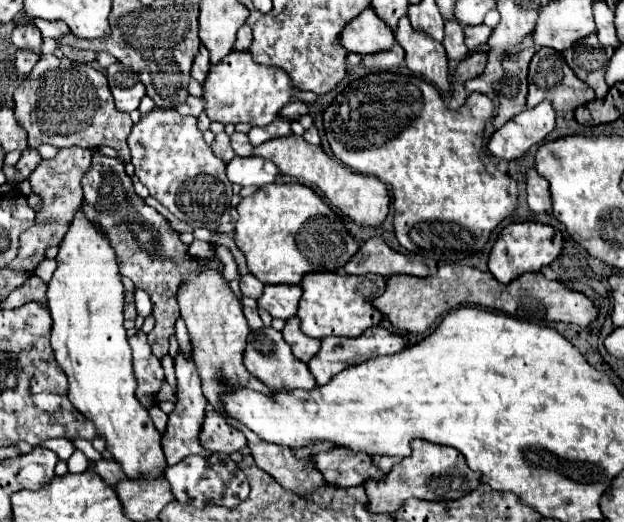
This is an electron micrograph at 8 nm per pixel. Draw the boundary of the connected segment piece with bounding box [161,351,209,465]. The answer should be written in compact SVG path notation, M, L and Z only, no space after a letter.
M183 351L177 353L175 357L175 373L177 373L177 403L173 413L169 415L167 421L167 431L163 433L163 451L167 457L167 465L175 465L181 459L185 459L187 455L209 455L209 451L205 451L199 445L199 429L205 417L205 407L207 407L207 399L201 391L201 379L197 375L197 365L193 361L193 357L187 357Z

